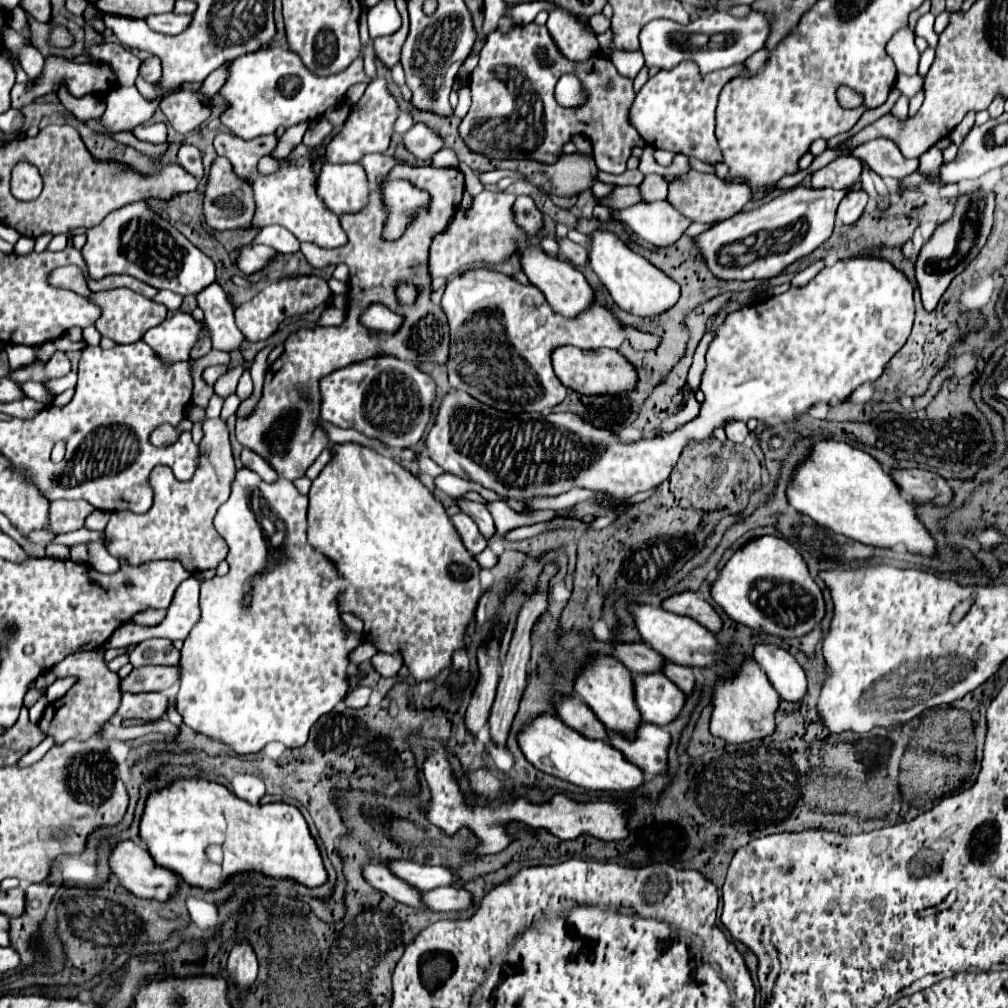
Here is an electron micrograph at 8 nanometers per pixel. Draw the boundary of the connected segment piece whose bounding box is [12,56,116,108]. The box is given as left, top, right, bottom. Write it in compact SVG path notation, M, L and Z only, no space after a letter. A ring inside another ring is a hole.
M46 56L44 70L36 80L28 80L24 84L14 84L12 88L12 108L24 108L32 100L44 96L44 94L56 94L58 88L66 88L72 96L84 96L88 92L92 94L108 94L116 86L116 78L108 64L76 64L64 56Z

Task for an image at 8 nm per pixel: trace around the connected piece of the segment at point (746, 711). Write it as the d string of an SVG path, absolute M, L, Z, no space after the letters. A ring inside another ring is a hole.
M754 660L744 662L736 678L728 682L718 682L712 702L714 702L714 712L712 712L710 732L714 738L720 738L728 744L742 744L766 738L776 730L776 712L780 706L780 694L774 690L774 686L770 686L770 680Z

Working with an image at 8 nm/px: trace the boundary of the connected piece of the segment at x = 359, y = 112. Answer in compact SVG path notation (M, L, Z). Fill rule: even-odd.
M376 78L368 84L364 96L352 106L346 122L342 124L342 130L338 136L334 136L326 146L326 160L328 162L360 162L366 154L384 152L390 144L392 136L392 124L398 118L398 102L394 96L386 90L386 80Z

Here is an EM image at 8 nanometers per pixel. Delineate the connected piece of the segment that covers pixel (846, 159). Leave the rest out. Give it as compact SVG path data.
M852 154L840 156L834 162L830 162L828 166L824 166L812 174L812 188L816 188L816 190L822 190L822 186L834 188L834 190L848 188L860 178L862 166L864 166L862 160Z

